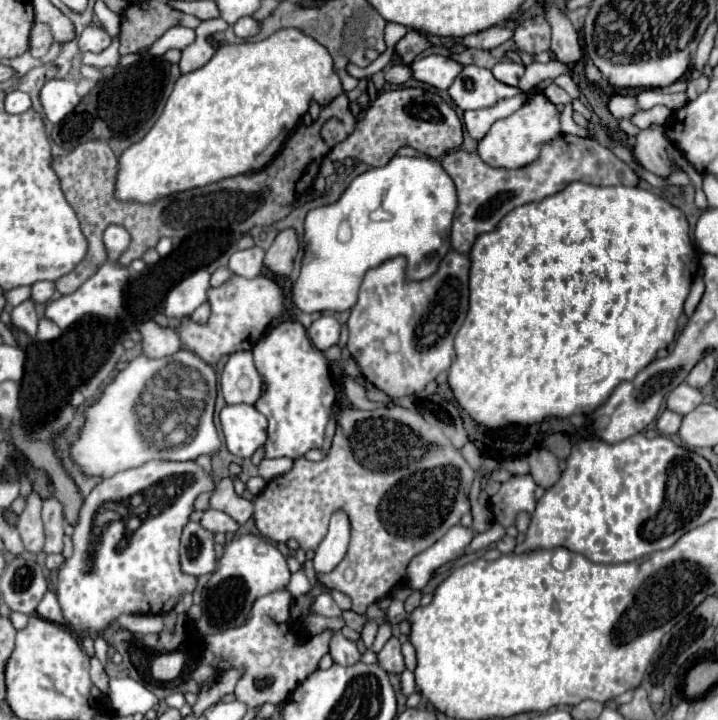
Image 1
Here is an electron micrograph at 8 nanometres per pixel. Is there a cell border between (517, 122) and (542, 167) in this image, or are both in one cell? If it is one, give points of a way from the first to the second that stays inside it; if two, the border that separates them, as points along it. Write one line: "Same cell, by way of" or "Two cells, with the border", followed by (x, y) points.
Two cells, with the border (498, 168), (519, 169), (533, 163), (539, 157), (544, 143), (552, 141), (552, 139), (556, 139), (556, 137), (562, 134)

